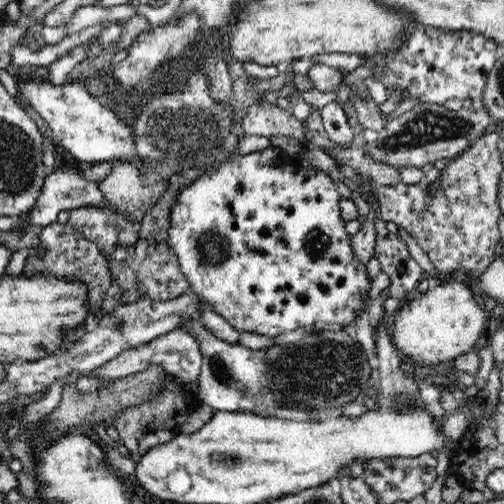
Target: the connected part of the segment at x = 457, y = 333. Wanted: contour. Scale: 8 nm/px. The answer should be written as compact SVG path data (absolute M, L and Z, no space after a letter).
M448 276L440 284L432 284L424 294L412 294L392 318L395 349L404 352L416 364L449 364L462 354L470 353L478 344L486 322L484 309L476 303L472 289L454 277Z

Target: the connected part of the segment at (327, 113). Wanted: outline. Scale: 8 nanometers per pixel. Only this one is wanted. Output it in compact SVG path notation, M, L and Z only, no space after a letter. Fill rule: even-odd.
M328 102L324 108L319 109L319 113L328 138L339 146L350 148L356 134L348 125L348 119L342 110L341 103Z

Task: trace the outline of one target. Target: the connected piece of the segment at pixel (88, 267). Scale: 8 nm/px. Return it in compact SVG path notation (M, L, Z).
M52 222L49 226L40 228L39 231L40 246L30 250L31 254L24 264L24 271L27 274L28 272L47 272L47 274L54 274L57 278L83 280L90 286L90 294L88 294L90 301L102 302L114 283L110 275L110 265L97 245L79 234L69 222L66 224Z

